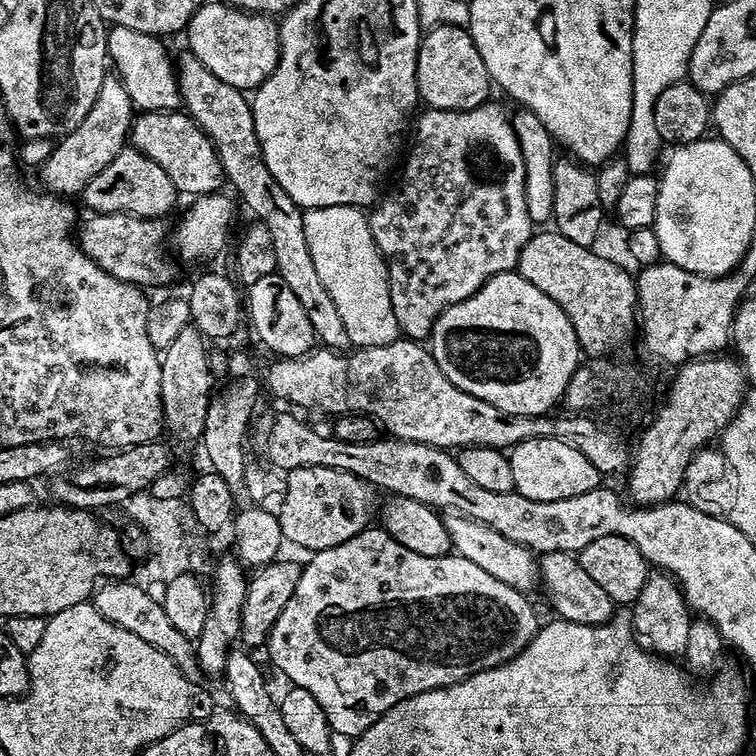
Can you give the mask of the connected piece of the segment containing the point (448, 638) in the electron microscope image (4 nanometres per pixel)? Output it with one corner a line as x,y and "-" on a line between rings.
369,526
364,531
354,534
354,538
346,542
315,553
311,559
308,565
305,563
301,567
298,586
294,586
294,594
290,594
290,602
286,602
286,606
278,614
278,622
274,622
272,632
268,635
266,653
268,652
269,658
276,663
277,670
292,679
291,683
295,687
305,688
318,700
318,705
325,711
332,732
353,738
361,736
398,702
435,688
448,688
451,684
462,682
467,676
473,676
475,672
496,668
499,664
514,659
536,637
538,631
536,612
532,609
532,604
528,601
529,597
525,593
506,586
506,582
498,582
498,578
486,574
482,566
474,566
474,562
470,562
465,556
414,554
414,550
406,550
402,542
395,540
380,526

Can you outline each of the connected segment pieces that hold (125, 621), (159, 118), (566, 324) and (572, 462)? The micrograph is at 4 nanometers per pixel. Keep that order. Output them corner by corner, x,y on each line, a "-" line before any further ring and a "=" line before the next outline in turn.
112,578
107,582
101,583
96,591
92,593
91,603
96,605
96,609
104,615
110,622
122,626
122,630
130,630
130,634
138,634
150,646
162,650
171,656
177,664
187,666
194,660
194,644
186,634
178,632
177,627
171,622
169,615
166,614
164,605
157,599
151,591
140,589
128,578
=
187,111
140,112
132,122
130,144
158,162
158,166
170,174
170,182
174,182
177,193
184,195
185,192
188,198
209,196
225,187
224,167
216,148
=
516,270
490,278
470,298
450,305
432,327
430,351
442,374
446,374
458,390
466,390
466,394
498,406
507,416
551,413
555,409
552,407
563,401
570,378
582,364
582,349
570,318
566,318
558,302
542,294
538,286
526,282
=
530,438
515,444
507,457
510,471
514,473
514,491
534,502
574,498
602,484
602,473
592,465
590,458
586,458
586,454
578,454
578,450
574,450
574,446
566,446
566,442
558,442
558,438

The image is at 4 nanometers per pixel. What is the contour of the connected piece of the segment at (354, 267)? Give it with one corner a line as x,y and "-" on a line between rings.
350,206
309,208
304,212
304,229
314,270
318,270
322,286
326,286
338,314
342,314
342,322
346,322
349,341
356,348
373,348
397,340
401,330
392,313
388,270
376,248
367,215

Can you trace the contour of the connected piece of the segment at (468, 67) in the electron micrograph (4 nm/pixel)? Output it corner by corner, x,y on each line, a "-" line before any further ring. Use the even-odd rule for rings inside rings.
440,24
421,35
416,63
416,90
419,99
423,103
425,100
428,108
455,112
478,108
489,99
488,88
490,89
490,81
486,62
482,62
482,54
478,54
478,46
474,46
474,38
467,27

